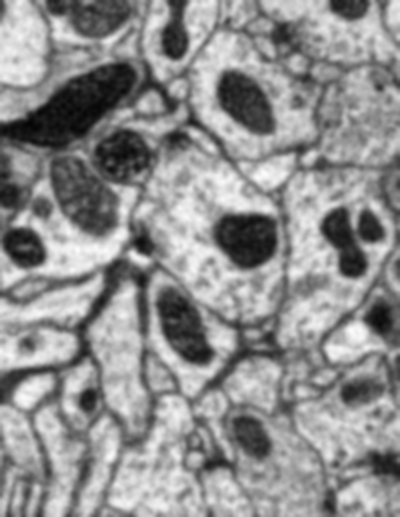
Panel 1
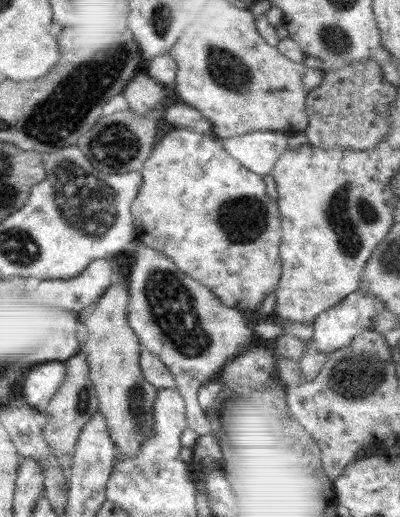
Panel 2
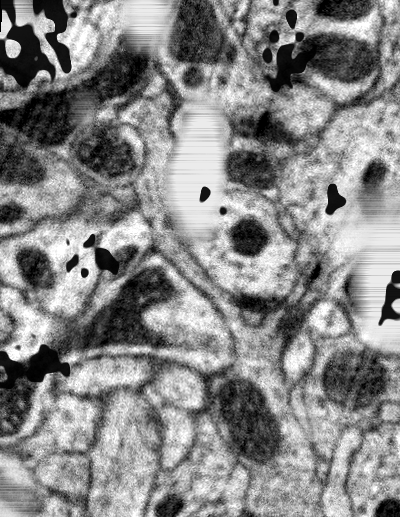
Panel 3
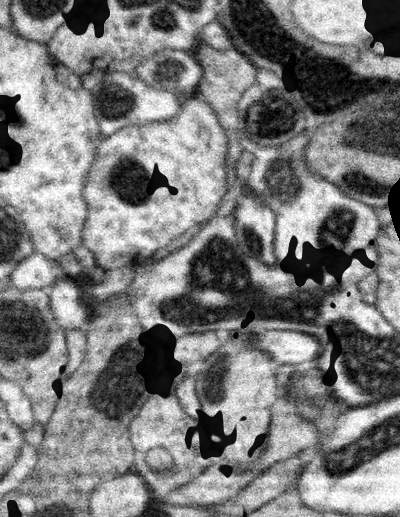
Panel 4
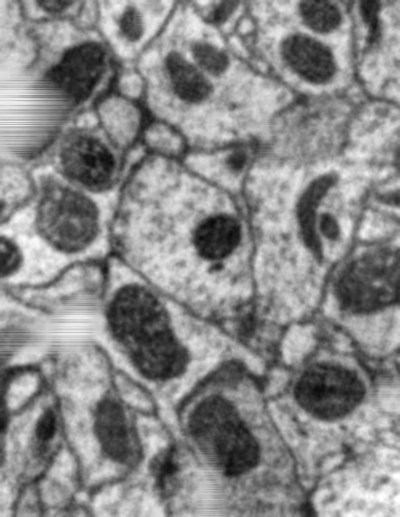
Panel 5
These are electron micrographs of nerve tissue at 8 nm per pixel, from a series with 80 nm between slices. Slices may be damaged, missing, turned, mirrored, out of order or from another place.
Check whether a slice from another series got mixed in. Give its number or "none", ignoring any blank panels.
none

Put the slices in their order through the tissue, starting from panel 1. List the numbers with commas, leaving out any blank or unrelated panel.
1, 2, 5, 4, 3

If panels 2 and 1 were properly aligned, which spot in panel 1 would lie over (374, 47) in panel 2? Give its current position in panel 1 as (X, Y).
(381, 55)

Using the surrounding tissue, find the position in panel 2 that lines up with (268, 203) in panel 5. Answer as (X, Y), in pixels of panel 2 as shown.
(300, 190)

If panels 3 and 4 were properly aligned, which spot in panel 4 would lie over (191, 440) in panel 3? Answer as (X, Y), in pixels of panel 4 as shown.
(177, 391)

